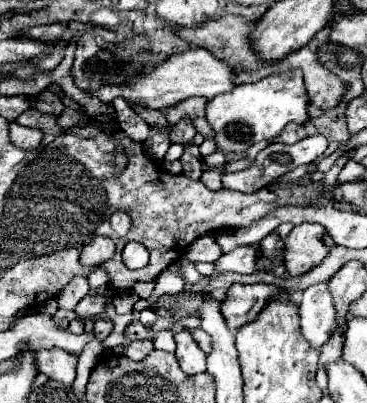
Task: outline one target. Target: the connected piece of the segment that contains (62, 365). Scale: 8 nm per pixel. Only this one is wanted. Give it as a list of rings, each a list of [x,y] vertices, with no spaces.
[[[51,348],[51,350],[37,350],[33,356],[39,372],[47,374],[51,380],[57,380],[65,386],[73,384],[75,366],[77,366],[75,354],[69,354],[61,348]]]

